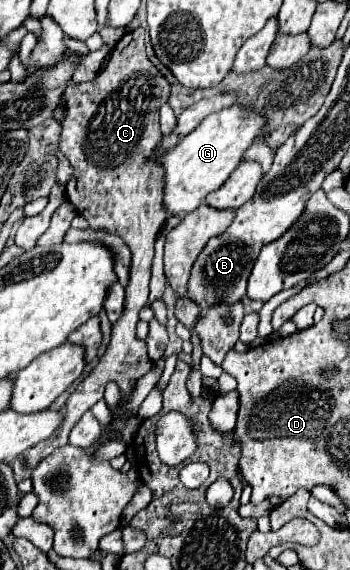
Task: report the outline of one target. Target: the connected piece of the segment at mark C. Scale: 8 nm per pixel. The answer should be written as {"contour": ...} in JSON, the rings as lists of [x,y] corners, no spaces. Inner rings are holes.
{"contour":[[[143,28],[127,32],[117,46],[111,52],[109,64],[97,74],[95,80],[83,82],[83,84],[69,84],[67,90],[63,92],[63,108],[65,116],[61,120],[63,132],[61,132],[61,142],[59,148],[67,156],[73,176],[67,182],[67,198],[69,202],[77,208],[79,214],[85,216],[91,228],[107,228],[111,234],[117,234],[123,238],[123,242],[131,250],[131,268],[129,268],[129,284],[125,288],[125,306],[123,314],[111,328],[111,342],[105,350],[105,354],[99,358],[97,366],[77,384],[77,388],[71,392],[63,406],[63,422],[59,428],[43,442],[33,446],[31,450],[25,452],[25,466],[35,468],[45,456],[49,456],[55,448],[65,446],[69,432],[73,424],[95,404],[103,398],[105,384],[115,380],[121,388],[121,394],[129,392],[133,382],[139,380],[145,372],[151,368],[151,360],[147,358],[145,352],[145,342],[135,338],[135,324],[139,320],[139,310],[147,304],[149,296],[149,278],[151,278],[151,260],[153,260],[153,246],[157,240],[157,234],[161,232],[167,216],[161,212],[161,172],[157,172],[157,160],[147,160],[155,154],[157,144],[161,142],[163,134],[159,130],[159,108],[169,100],[169,82],[163,78],[163,74],[149,62],[145,54],[145,44],[143,44]]]}

